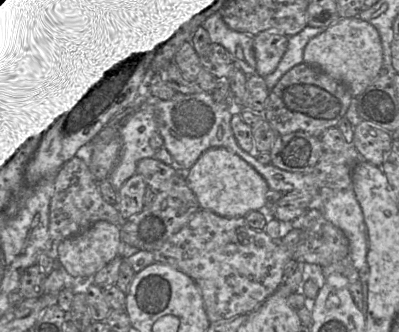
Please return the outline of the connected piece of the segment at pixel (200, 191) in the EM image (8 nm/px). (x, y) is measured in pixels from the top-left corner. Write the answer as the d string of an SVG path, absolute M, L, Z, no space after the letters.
M215 147L203 152L185 172L185 180L201 209L229 218L246 217L251 211L260 211L267 221L272 216L268 210L271 191L265 179L240 156L226 148Z

